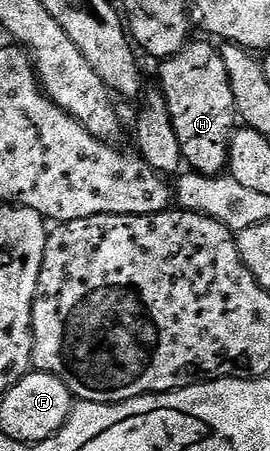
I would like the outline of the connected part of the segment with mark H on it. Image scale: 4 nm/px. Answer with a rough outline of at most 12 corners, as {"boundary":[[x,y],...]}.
{"boundary":[[210,41],[162,59],[157,86],[184,163],[228,169],[237,126]]}

